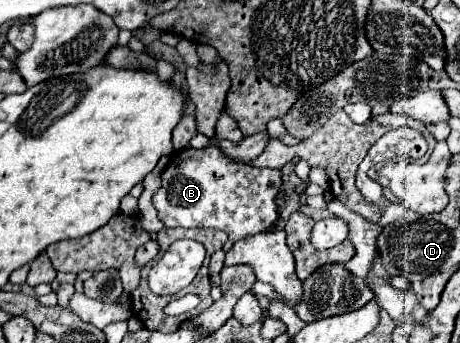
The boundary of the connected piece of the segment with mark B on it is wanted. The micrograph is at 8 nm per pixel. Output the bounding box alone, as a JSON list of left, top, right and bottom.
[153,145,281,251]

